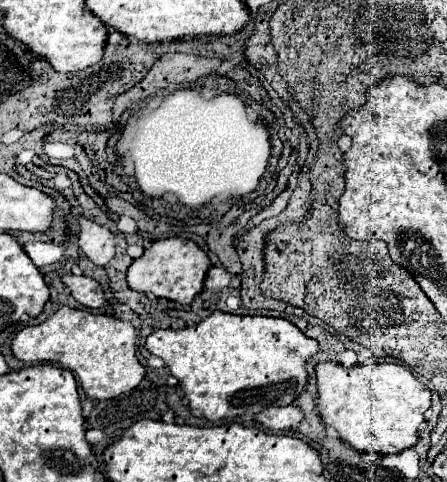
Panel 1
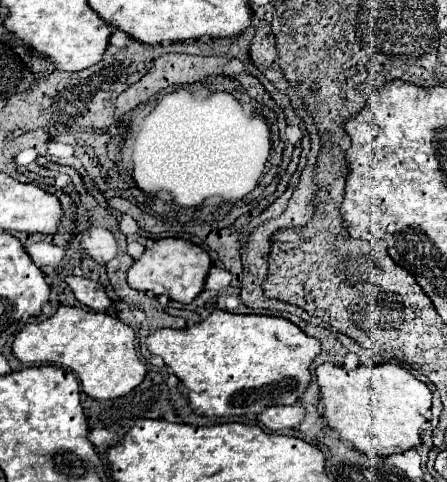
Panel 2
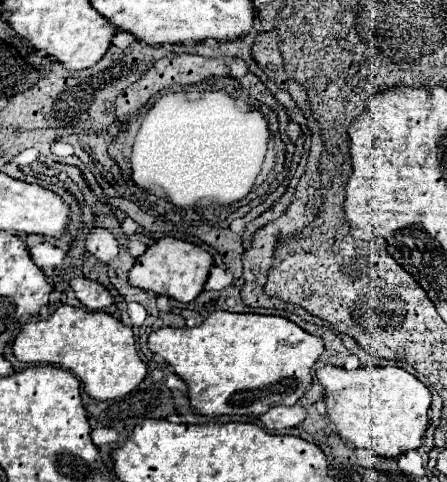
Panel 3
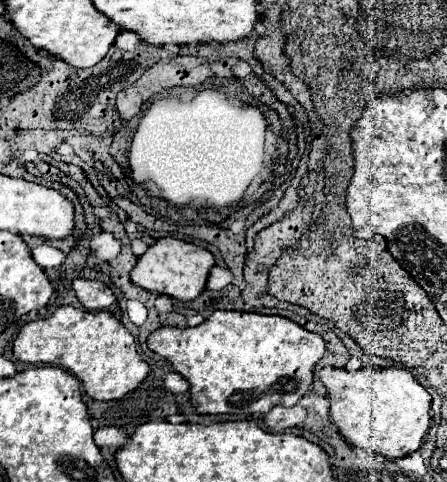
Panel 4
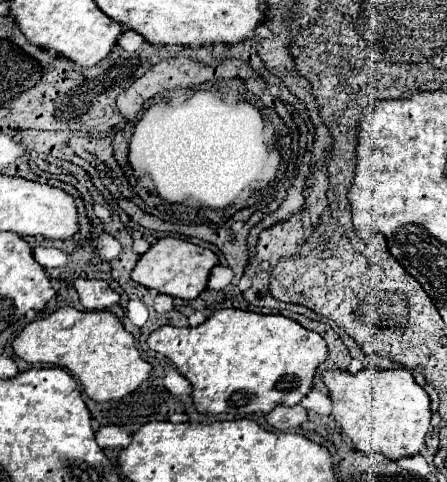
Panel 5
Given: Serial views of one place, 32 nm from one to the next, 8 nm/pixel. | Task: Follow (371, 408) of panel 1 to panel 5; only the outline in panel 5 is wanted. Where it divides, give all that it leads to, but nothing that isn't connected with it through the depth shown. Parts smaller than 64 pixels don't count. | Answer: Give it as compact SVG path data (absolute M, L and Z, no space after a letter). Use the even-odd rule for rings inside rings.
M366 368L362 372L350 374L350 372L336 372L328 370L322 376L324 384L330 390L332 398L332 414L336 422L340 424L342 432L354 442L356 448L364 452L380 452L390 460L400 460L406 456L418 454L426 446L426 436L430 432L430 398L428 394L416 384L414 376L408 370L374 370Z

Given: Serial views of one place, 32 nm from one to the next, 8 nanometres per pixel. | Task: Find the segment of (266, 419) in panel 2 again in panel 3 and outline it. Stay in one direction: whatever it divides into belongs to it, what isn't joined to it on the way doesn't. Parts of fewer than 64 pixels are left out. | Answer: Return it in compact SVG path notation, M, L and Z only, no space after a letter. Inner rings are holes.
M294 404L290 408L274 406L266 414L260 416L264 426L268 430L274 430L274 432L284 430L284 428L296 428L296 426L300 426L304 422L304 418L306 418L306 410L300 404Z

